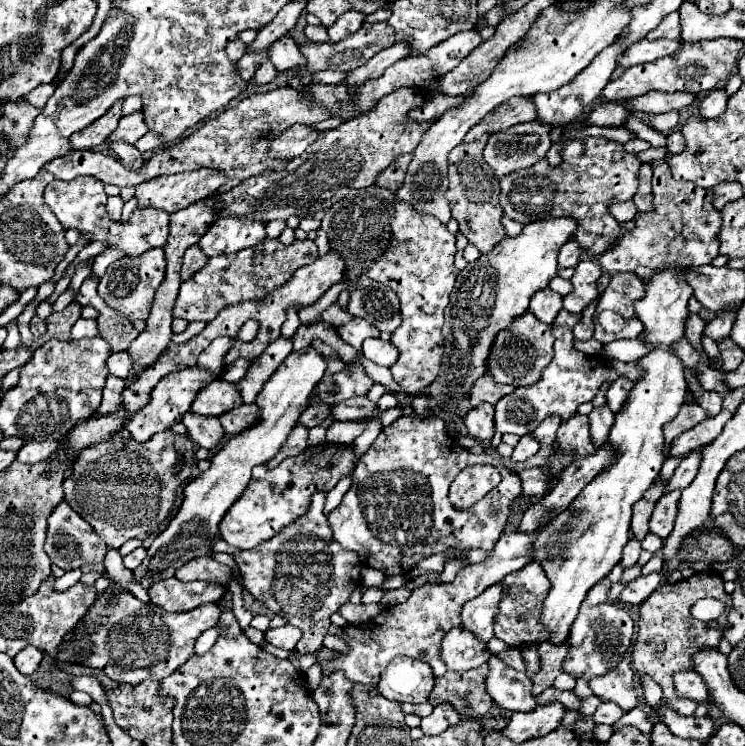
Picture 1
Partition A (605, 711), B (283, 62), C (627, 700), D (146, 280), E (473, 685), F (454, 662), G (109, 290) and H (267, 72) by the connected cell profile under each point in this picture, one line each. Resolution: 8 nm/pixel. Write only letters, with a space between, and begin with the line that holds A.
A
B
C
D G
E
F
H

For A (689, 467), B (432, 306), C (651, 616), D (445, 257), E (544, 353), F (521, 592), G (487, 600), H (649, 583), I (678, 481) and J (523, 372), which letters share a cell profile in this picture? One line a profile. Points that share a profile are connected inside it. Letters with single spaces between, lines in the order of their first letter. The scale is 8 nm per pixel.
A I
B D
C
E J
F
G
H

